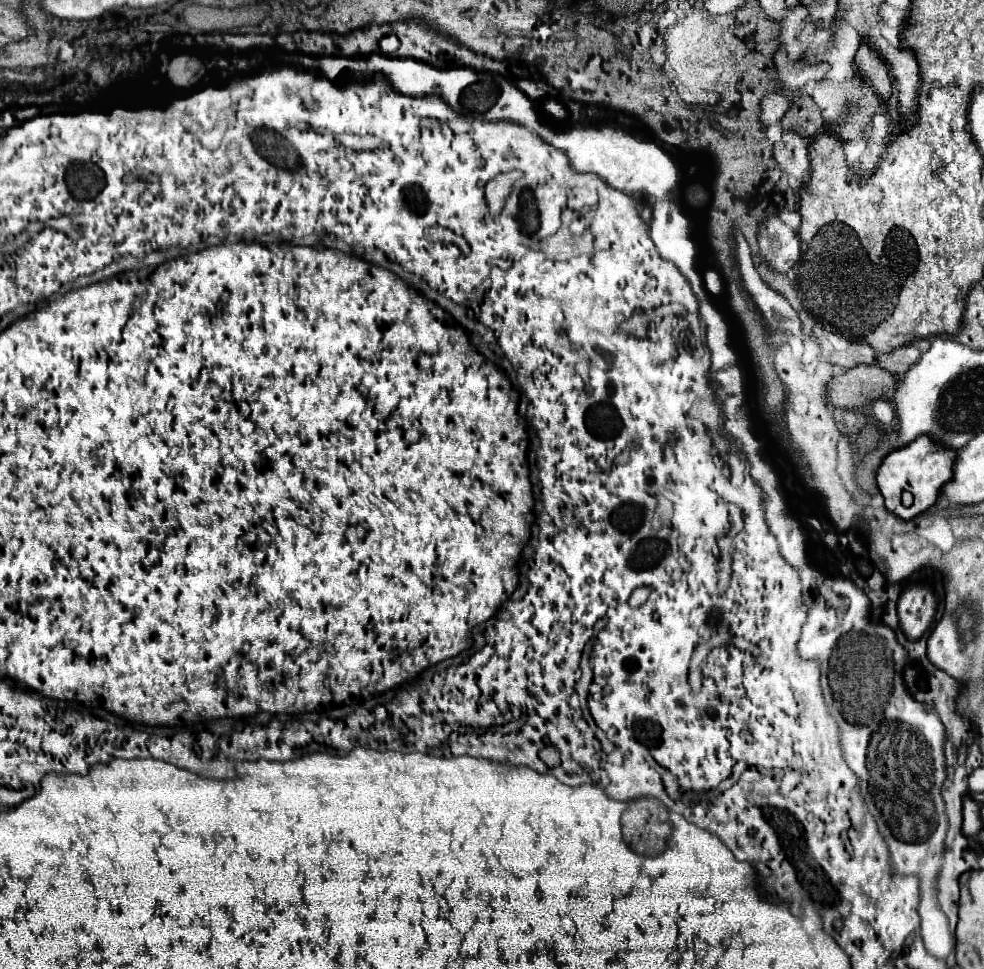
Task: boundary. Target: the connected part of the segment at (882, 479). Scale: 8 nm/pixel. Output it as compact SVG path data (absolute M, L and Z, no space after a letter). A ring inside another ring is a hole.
M922 435L918 437L916 441L892 451L880 465L878 469L878 487L886 499L886 509L896 513L898 517L902 519L912 519L920 513L924 513L926 509L930 509L938 497L940 497L940 491L942 487L946 485L946 481L952 479L954 475L954 463L956 463L956 451L954 449L948 449L944 445L940 445L940 441L928 437L928 435ZM902 491L910 491L914 495L914 503L910 507L904 507L900 503L900 495Z

